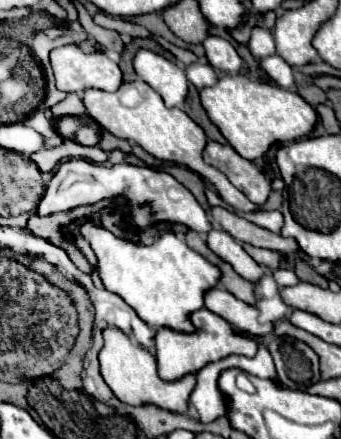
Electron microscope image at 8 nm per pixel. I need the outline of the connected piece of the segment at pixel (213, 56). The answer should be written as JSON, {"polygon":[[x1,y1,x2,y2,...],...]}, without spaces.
{"polygon":[[208,36,202,46,206,48,206,58,212,68,222,70,226,74,236,74,242,68,242,58,226,38]]}

